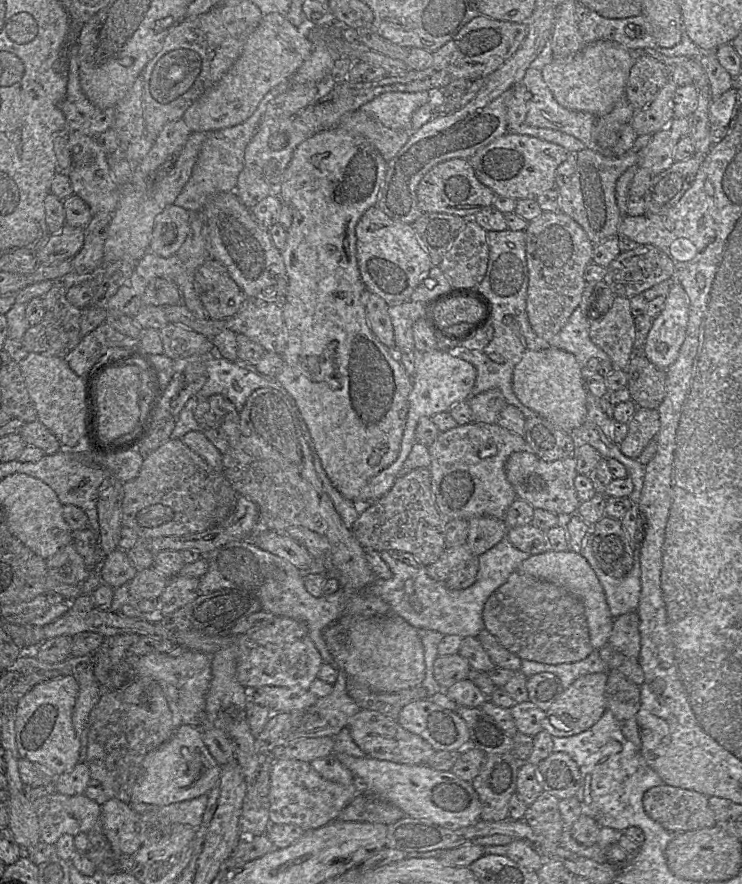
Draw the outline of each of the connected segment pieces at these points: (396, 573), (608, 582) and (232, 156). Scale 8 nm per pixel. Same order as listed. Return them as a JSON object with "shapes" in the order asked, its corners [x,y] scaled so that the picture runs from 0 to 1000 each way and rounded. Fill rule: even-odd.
{"shapes":[[[[681,606],[666,619],[644,629],[646,645],[640,657],[632,664],[619,667],[604,665],[600,657],[588,657],[578,653],[569,639],[554,640],[528,630],[526,623],[513,623],[512,629],[524,640],[528,653],[507,653],[495,664],[496,671],[516,678],[526,684],[527,692],[562,712],[573,710],[597,718],[617,718],[624,722],[643,721],[654,710],[650,698],[654,680],[662,670],[716,628],[693,619]]],[[[795,598],[784,611],[782,627],[792,635],[807,655],[826,699],[858,691],[864,667],[863,621],[854,622],[853,643],[848,649],[840,654],[827,654],[818,650],[805,636],[799,626],[799,612]]],[[[392,90],[367,100],[354,110],[340,131],[327,139],[279,150],[279,156],[271,166],[257,199],[233,229],[233,232],[256,240],[270,239],[292,219],[317,215],[321,199],[330,190],[330,167],[352,140],[361,117],[373,107],[385,104],[391,97]]]]}

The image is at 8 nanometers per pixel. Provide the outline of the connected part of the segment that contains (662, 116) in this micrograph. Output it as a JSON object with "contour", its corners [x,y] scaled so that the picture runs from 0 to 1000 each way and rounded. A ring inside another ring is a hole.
{"contour":[[[902,90],[873,121],[856,127],[852,144],[858,154],[880,153],[908,135],[908,105],[912,100]]]}

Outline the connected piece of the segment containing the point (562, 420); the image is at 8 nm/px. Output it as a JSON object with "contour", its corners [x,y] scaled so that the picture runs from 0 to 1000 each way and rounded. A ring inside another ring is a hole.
{"contour":[[[748,393],[708,397],[693,416],[690,439],[706,459],[763,490],[770,490],[791,474],[790,432],[776,404],[768,398]]]}

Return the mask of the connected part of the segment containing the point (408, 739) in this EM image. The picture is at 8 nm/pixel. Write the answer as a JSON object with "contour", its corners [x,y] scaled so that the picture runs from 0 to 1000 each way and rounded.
{"contour":[[[485,801],[469,816],[468,822],[477,839],[492,854],[511,860],[522,860],[540,864],[574,864],[586,850],[567,833],[544,825],[535,814],[518,808]]]}

